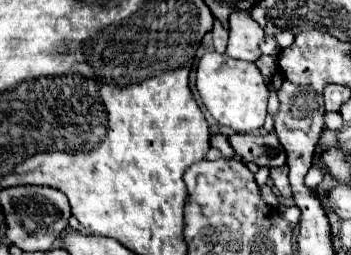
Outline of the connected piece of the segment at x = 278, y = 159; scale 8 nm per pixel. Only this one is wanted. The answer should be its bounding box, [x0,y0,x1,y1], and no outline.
[229,133,285,167]

